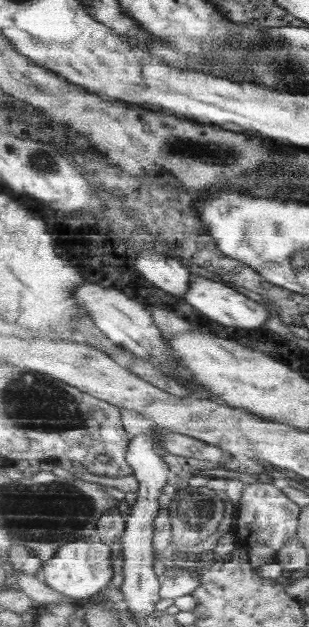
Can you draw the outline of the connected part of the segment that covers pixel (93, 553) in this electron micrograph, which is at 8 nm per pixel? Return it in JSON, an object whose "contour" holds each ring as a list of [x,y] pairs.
{"contour":[[[90,536],[78,539],[78,541],[64,545],[54,559],[45,562],[46,583],[74,601],[88,602],[114,581],[116,577],[114,560],[114,549],[100,537]]]}

